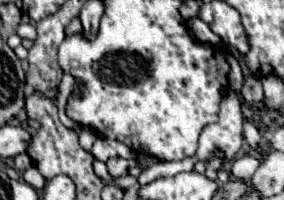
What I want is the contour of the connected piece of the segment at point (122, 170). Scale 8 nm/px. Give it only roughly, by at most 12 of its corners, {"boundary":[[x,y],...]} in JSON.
{"boundary":[[110,158],[106,162],[108,172],[114,178],[126,176],[134,160]]}

